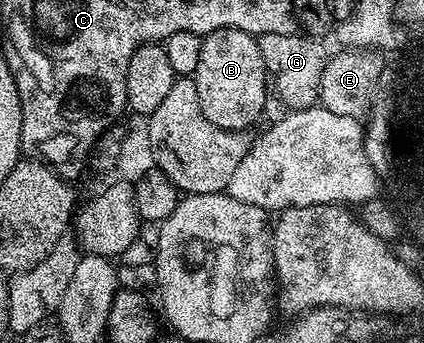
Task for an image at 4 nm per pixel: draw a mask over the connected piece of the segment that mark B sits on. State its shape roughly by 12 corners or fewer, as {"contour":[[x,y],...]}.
{"contour":[[205,35],[192,77],[216,128],[262,118],[268,75],[255,35]]}

